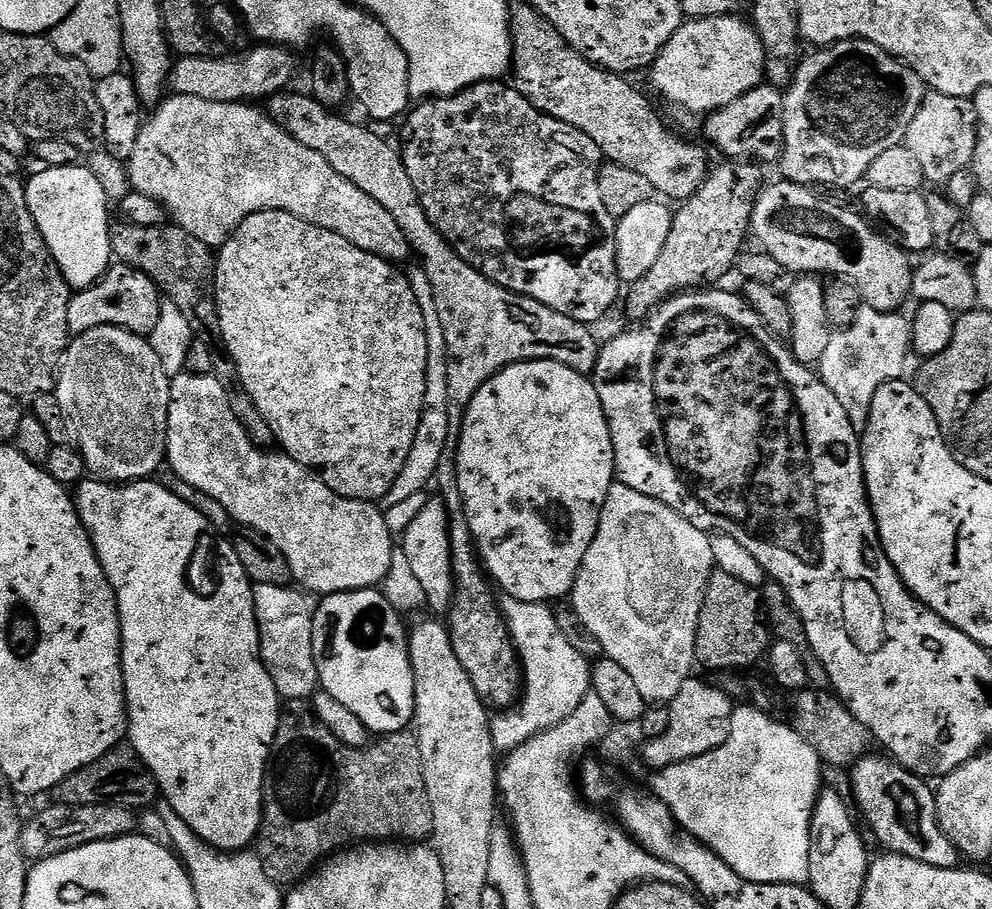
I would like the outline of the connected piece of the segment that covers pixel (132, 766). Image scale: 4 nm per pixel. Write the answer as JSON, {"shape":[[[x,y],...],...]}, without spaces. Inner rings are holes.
{"shape":[[[121,746],[115,752],[109,752],[98,763],[78,770],[70,778],[62,781],[54,790],[54,796],[60,799],[57,801],[71,809],[107,804],[118,798],[118,803],[122,808],[148,810],[157,803],[160,795],[160,785],[152,776],[152,771],[140,761],[140,757],[128,746]]]}

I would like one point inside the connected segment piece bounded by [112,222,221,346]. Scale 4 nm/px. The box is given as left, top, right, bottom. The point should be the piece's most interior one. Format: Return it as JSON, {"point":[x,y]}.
{"point":[184,269]}

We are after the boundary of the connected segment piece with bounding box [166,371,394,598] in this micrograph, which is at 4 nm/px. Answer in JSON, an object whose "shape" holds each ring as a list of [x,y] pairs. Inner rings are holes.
{"shape":[[[183,371],[171,377],[171,382],[166,457],[171,471],[177,472],[190,486],[202,490],[202,494],[217,500],[235,523],[237,520],[244,524],[240,526],[265,536],[271,544],[278,546],[290,566],[293,581],[301,589],[317,592],[317,597],[323,598],[383,585],[390,570],[394,543],[392,532],[384,521],[385,513],[375,503],[339,496],[312,469],[294,462],[294,458],[276,450],[261,450],[250,442],[232,409],[229,389],[215,375],[192,376]]]}

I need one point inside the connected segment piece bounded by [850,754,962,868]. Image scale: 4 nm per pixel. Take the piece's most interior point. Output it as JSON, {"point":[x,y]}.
{"point":[900,808]}

